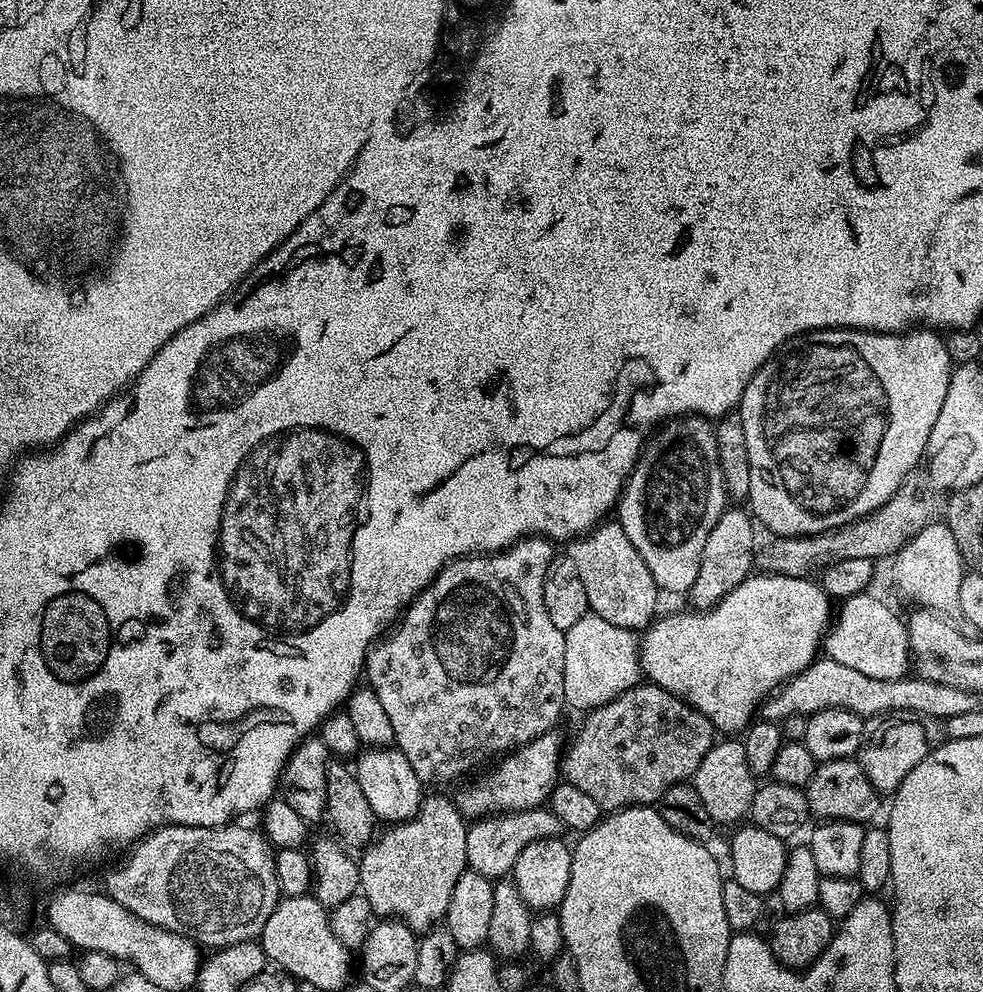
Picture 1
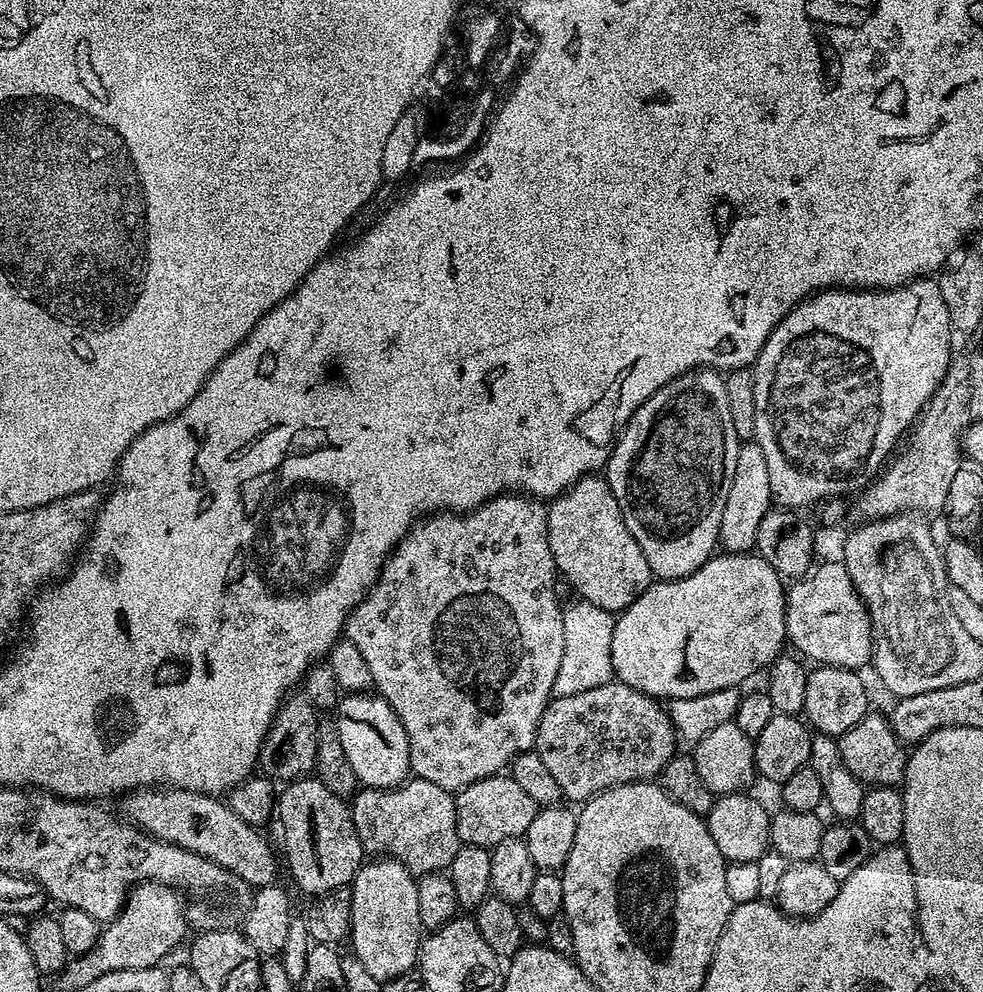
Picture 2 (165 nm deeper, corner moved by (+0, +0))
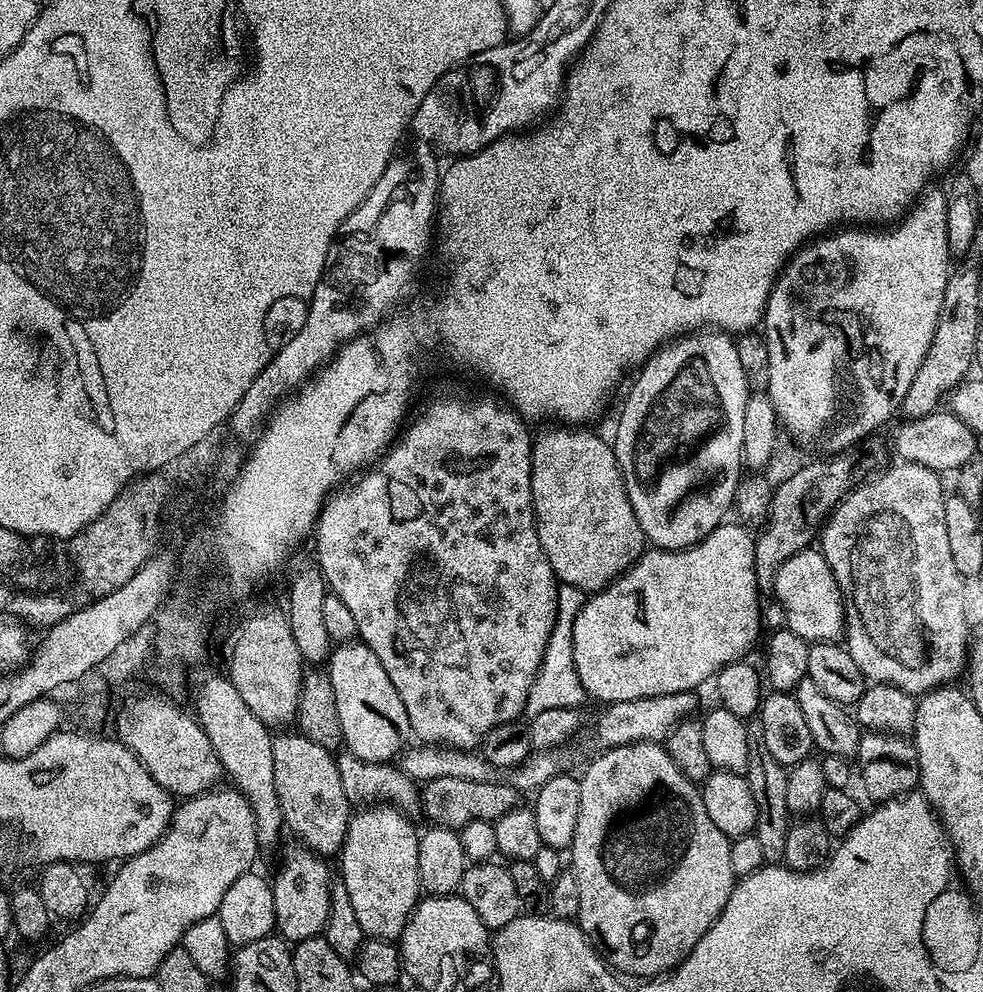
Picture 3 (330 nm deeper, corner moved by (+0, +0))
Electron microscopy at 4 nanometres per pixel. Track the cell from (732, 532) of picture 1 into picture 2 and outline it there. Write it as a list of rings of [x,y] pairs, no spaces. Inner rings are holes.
[[[744,442],[738,450],[734,478],[730,481],[730,494],[726,494],[726,507],[722,510],[719,547],[725,553],[751,553],[756,548],[756,535],[762,526],[762,518],[773,507],[770,474],[762,448],[754,442]]]

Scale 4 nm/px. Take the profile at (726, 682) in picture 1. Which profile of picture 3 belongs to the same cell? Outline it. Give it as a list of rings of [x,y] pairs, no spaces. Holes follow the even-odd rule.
[[[725,522],[720,524],[702,542],[698,542],[689,548],[669,550],[666,548],[649,547],[634,563],[628,571],[624,572],[613,584],[609,584],[602,591],[589,595],[585,599],[582,610],[576,615],[572,624],[572,645],[574,646],[574,666],[578,678],[582,682],[585,693],[599,702],[613,704],[619,700],[633,700],[634,698],[646,698],[647,696],[661,696],[662,694],[678,694],[679,692],[691,692],[699,689],[703,680],[711,681],[721,668],[741,659],[752,648],[752,643],[760,636],[760,599],[762,593],[756,585],[756,570],[754,568],[754,550],[756,542],[751,532],[743,523]]]

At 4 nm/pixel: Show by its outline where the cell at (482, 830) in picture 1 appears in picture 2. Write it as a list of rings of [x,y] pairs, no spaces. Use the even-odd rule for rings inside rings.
[[[508,774],[482,778],[470,786],[459,789],[454,797],[457,810],[457,832],[460,835],[461,845],[473,844],[489,850],[507,840],[519,840],[527,837],[530,822],[534,822],[538,811],[534,798],[530,798],[530,794],[526,794],[526,790],[522,790],[522,786],[518,786],[518,782],[514,782],[511,775]]]

